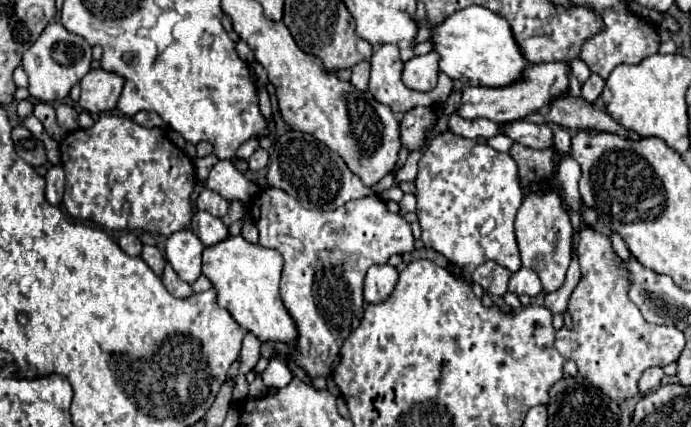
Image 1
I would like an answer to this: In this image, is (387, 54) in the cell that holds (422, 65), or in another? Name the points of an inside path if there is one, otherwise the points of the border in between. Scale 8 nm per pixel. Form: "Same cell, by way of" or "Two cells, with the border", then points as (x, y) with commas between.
Two cells, with the border (404, 62), (401, 74), (402, 83), (408, 89), (413, 89), (414, 91), (432, 92), (432, 89), (437, 85), (439, 72)

